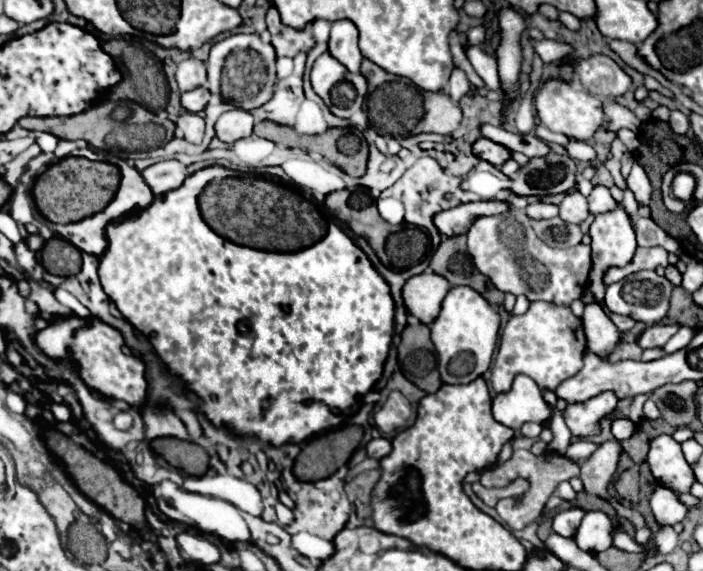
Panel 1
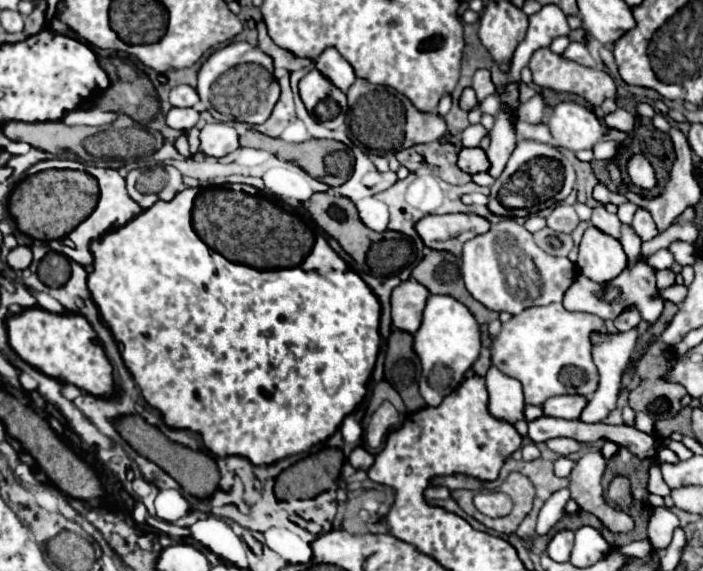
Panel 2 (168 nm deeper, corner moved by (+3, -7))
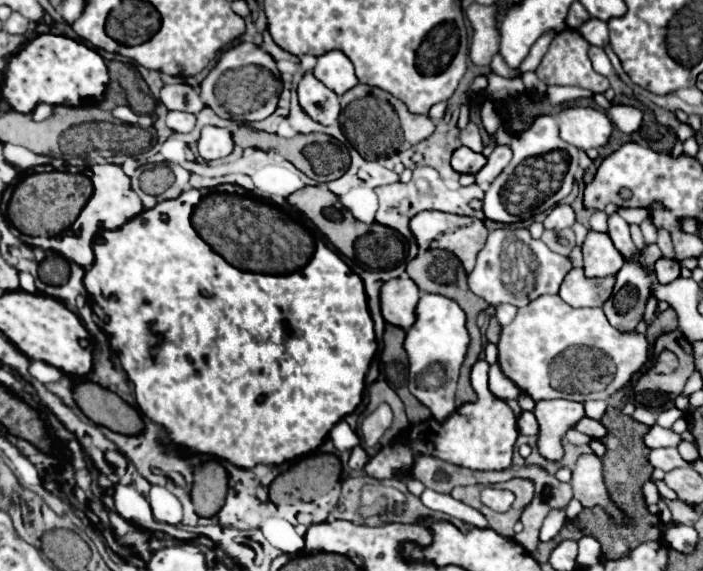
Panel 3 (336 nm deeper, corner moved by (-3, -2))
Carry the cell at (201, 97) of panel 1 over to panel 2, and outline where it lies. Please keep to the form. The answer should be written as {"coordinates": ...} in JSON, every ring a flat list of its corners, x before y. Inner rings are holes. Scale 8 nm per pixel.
{"coordinates":[[171,108,167,112,167,126,179,132,187,132,197,124,197,120,199,112,195,112,193,108]]}

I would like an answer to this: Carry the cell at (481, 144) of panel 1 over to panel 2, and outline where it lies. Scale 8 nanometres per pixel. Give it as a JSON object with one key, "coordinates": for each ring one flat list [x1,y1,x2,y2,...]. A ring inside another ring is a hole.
{"coordinates":[[463,148,459,152,457,166,467,174,477,174,489,170,489,160,481,148]]}

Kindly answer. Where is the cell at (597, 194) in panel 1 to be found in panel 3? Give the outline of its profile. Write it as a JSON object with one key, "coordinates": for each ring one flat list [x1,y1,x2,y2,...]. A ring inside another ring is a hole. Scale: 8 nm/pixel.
{"coordinates":[[613,213,609,215,607,225,609,225,609,237,613,239,615,247,623,253,625,259,631,259,631,253,635,253,635,245,629,235,629,223,619,213]]}

